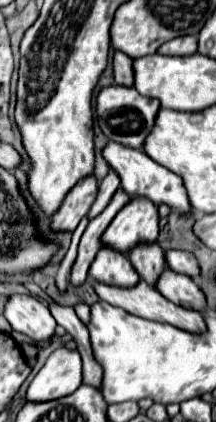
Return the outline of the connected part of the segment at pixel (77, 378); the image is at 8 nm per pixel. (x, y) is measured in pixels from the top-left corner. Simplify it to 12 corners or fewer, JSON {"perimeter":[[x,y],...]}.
{"perimeter":[[58,347],[28,387],[50,401],[82,385],[78,349]]}

